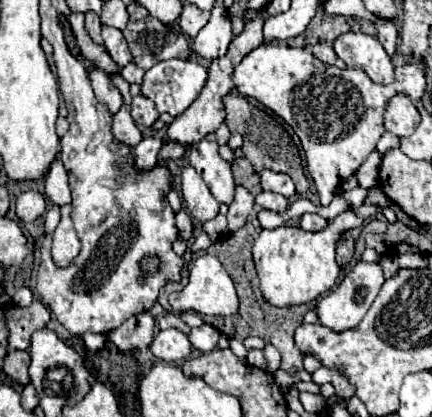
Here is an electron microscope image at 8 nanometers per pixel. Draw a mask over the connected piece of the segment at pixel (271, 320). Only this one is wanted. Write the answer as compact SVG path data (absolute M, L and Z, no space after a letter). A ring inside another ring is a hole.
M248 220L242 228L238 228L238 232L232 232L228 238L212 244L206 252L212 256L218 257L218 260L222 260L222 266L226 268L228 276L234 280L236 284L236 292L238 292L238 298L240 298L240 308L234 316L228 316L224 318L224 334L228 338L236 338L236 340L246 340L248 336L260 336L264 338L266 342L270 342L272 346L276 346L282 354L282 370L290 372L290 374L296 374L300 372L304 366L302 366L302 358L304 354L298 350L298 346L294 344L294 330L298 328L298 324L302 324L302 316L312 310L316 306L316 302L308 302L308 304L300 304L300 306L286 306L286 308L276 308L276 306L270 306L262 294L260 294L260 288L258 288L258 276L256 276L256 270L254 270L254 262L252 262L252 244L254 240L258 238L258 234L262 232L258 220Z

